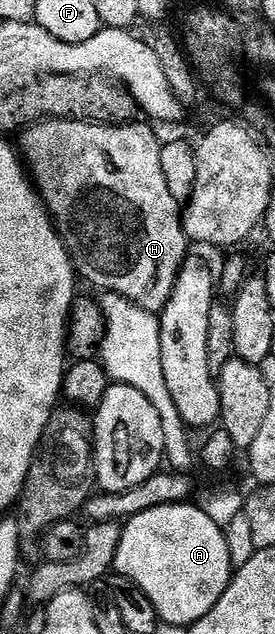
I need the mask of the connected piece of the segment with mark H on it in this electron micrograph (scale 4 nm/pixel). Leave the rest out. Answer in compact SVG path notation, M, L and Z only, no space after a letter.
M45 118L42 122L33 122L19 135L18 150L32 185L72 256L77 275L97 286L97 291L117 294L138 308L159 315L172 294L180 266L189 257L190 239L184 234L181 203L170 196L162 173L161 139L156 139L153 127L148 126L143 126L140 120L105 124Z

